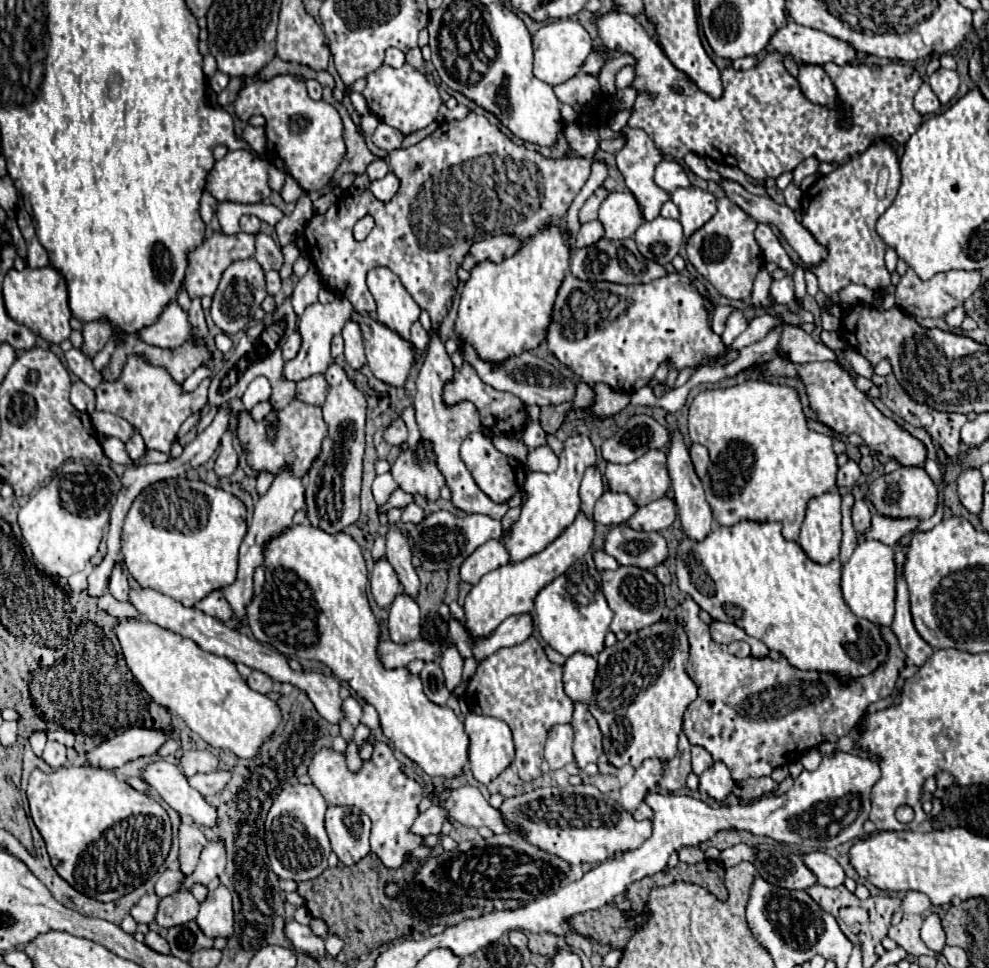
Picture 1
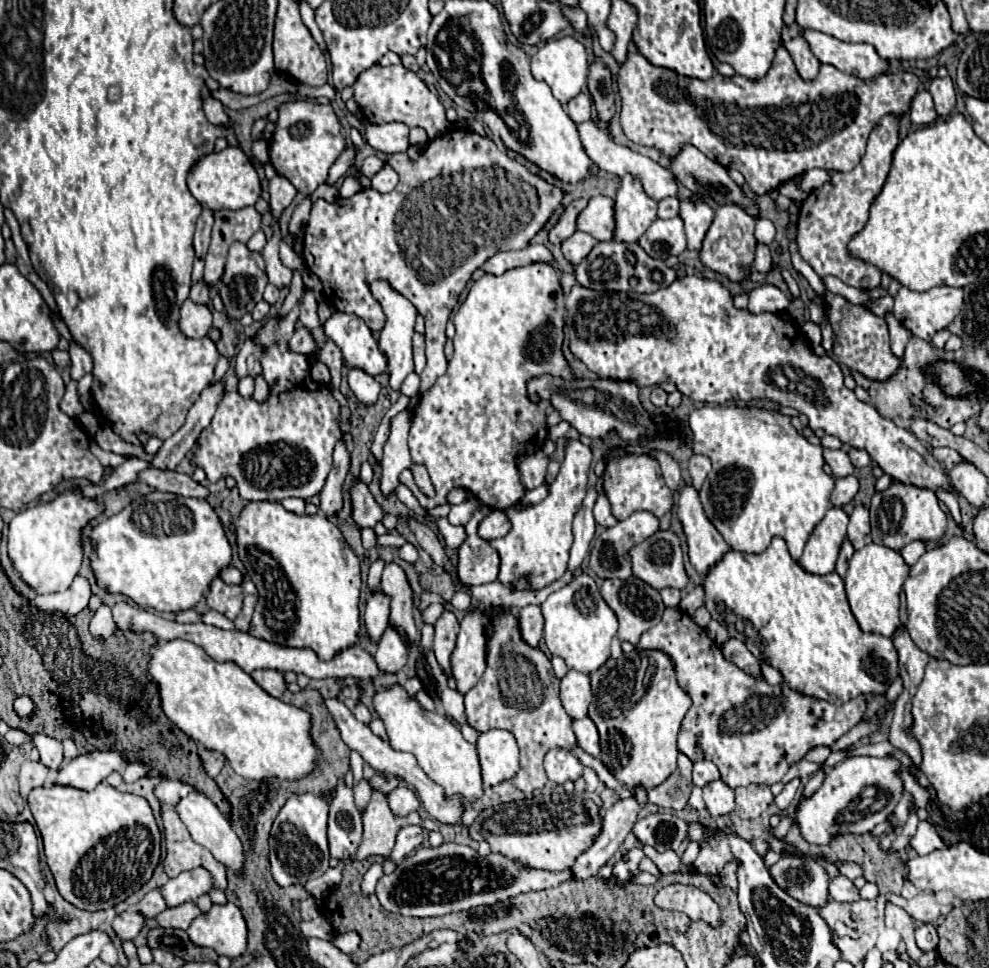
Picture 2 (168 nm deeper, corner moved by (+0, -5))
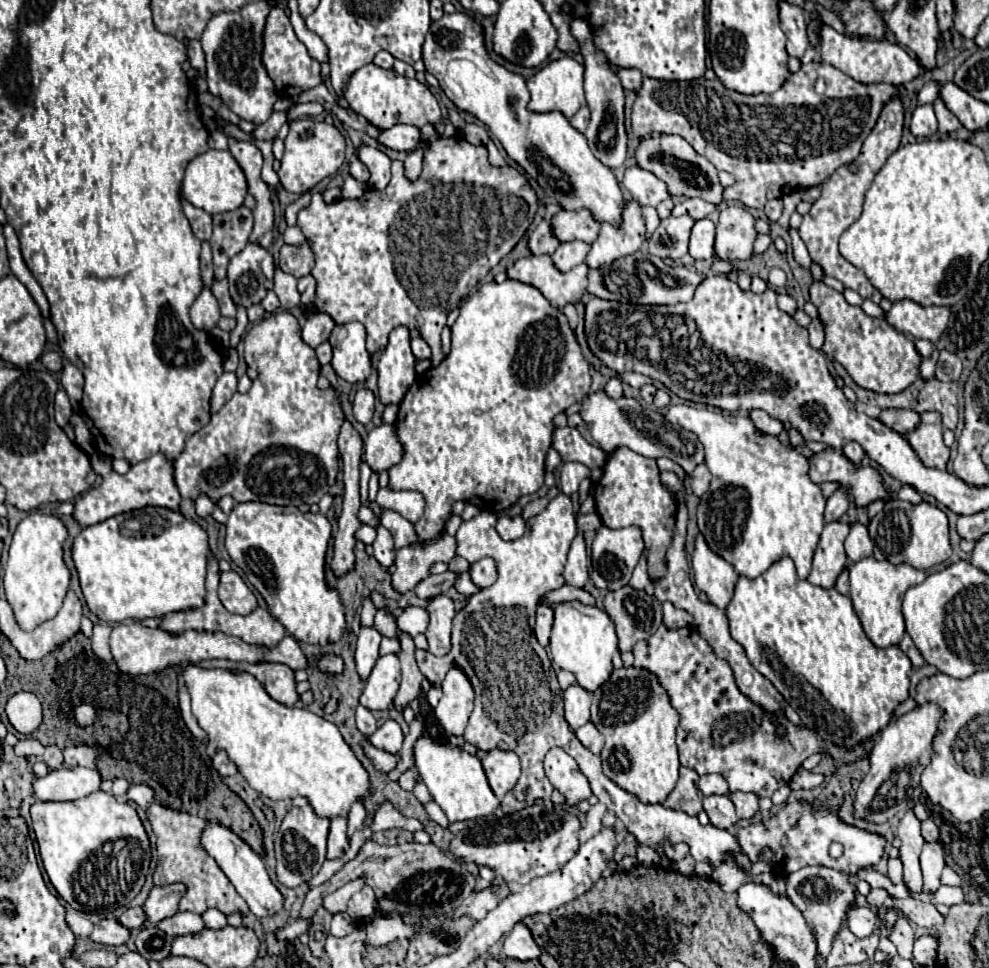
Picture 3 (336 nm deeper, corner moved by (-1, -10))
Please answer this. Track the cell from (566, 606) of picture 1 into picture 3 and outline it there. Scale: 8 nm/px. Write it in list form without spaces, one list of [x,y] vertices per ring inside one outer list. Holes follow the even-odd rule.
[[[564,601],[556,603],[554,611],[554,625],[550,635],[550,651],[552,659],[560,669],[574,673],[578,685],[588,691],[598,689],[612,671],[612,653],[618,647],[616,629],[612,619],[604,609],[596,605],[586,605],[580,601]]]

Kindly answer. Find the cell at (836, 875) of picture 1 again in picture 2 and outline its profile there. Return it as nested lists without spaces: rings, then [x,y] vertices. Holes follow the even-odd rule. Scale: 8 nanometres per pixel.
[[[839,874],[837,878],[831,880],[829,884],[829,894],[833,900],[837,902],[857,902],[859,898],[859,890],[853,886],[853,882],[849,878],[845,878],[843,874]]]

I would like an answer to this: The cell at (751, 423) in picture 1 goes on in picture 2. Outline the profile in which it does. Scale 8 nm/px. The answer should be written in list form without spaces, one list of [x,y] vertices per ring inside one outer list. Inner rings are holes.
[[[706,403],[689,414],[689,428],[693,432],[693,452],[707,456],[713,464],[713,470],[709,472],[711,498],[701,498],[703,510],[731,550],[759,554],[775,536],[781,536],[787,542],[793,560],[799,562],[809,534],[821,522],[827,508],[831,508],[829,496],[835,482],[823,472],[823,448],[807,442],[793,428],[789,416],[761,408]]]

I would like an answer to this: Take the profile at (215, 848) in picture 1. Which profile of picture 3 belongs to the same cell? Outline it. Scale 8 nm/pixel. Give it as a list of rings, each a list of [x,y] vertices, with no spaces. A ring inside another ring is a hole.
[[[172,883],[166,887],[154,887],[144,903],[144,911],[146,911],[146,919],[150,923],[160,923],[166,917],[172,917],[178,913],[178,903],[182,899],[182,895],[186,893],[186,885],[184,883]]]

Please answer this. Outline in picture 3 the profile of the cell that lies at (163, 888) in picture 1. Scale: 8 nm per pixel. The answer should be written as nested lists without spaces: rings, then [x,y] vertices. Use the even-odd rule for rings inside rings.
[[[130,907],[126,909],[120,919],[118,919],[122,925],[130,927],[130,929],[140,929],[146,921],[146,915],[144,915],[144,909],[142,907]]]

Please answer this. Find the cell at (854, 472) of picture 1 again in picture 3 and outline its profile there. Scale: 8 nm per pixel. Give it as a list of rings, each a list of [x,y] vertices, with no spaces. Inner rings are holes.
[[[836,489],[836,491],[828,497],[824,519],[826,519],[826,521],[838,521],[838,519],[848,511],[848,505],[850,505],[850,493],[848,493],[846,489]]]

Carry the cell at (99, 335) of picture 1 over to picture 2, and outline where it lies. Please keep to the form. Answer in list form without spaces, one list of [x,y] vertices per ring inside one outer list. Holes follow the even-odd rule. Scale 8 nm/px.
[[[75,342],[71,344],[69,356],[71,356],[71,378],[73,380],[79,380],[81,376],[91,372],[93,360],[91,360],[91,356],[79,344],[75,344]]]

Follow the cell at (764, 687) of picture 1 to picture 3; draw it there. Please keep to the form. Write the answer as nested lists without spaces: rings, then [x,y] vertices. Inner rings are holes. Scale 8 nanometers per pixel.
[[[666,625],[658,627],[654,635],[648,639],[642,639],[634,645],[634,667],[644,667],[658,675],[662,687],[666,687],[670,701],[674,709],[680,713],[680,725],[676,735],[676,745],[680,753],[680,763],[684,767],[694,769],[698,775],[704,773],[720,773],[728,785],[730,793],[734,791],[752,791],[758,797],[772,797],[772,793],[788,785],[792,775],[798,771],[804,759],[808,759],[812,753],[820,753],[822,741],[818,733],[812,727],[806,725],[794,725],[790,719],[780,717],[776,719],[774,713],[766,711],[752,699],[748,699],[734,681],[734,673],[730,665],[724,659],[718,659],[712,651],[712,647],[706,643],[706,639],[700,637],[696,627],[684,627],[684,629],[668,629]],[[778,725],[784,727],[784,735],[778,735]]]

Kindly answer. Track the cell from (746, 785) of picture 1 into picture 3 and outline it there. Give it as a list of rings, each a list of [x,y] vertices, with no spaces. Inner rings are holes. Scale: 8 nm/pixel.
[[[736,791],[736,793],[730,793],[730,799],[732,799],[732,803],[736,807],[736,813],[738,813],[740,819],[752,819],[760,811],[758,795],[754,795],[754,793]]]

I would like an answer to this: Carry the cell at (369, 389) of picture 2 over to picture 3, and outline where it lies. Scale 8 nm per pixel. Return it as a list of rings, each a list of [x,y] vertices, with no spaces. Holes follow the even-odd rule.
[[[362,387],[356,391],[354,397],[354,417],[358,423],[366,425],[372,421],[372,415],[374,415],[374,391]]]

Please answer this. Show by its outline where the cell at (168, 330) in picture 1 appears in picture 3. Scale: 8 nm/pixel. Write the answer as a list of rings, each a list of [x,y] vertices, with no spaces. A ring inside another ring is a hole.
[[[204,289],[196,301],[190,307],[190,319],[194,323],[196,329],[210,333],[212,327],[216,327],[218,319],[220,319],[220,311],[218,311],[218,301],[214,299],[210,289]]]

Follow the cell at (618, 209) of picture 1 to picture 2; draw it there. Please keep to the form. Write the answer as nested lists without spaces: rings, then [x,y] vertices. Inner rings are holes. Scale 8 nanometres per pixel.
[[[593,196],[585,210],[577,216],[577,230],[591,234],[599,242],[609,242],[613,236],[613,200],[607,196]]]

